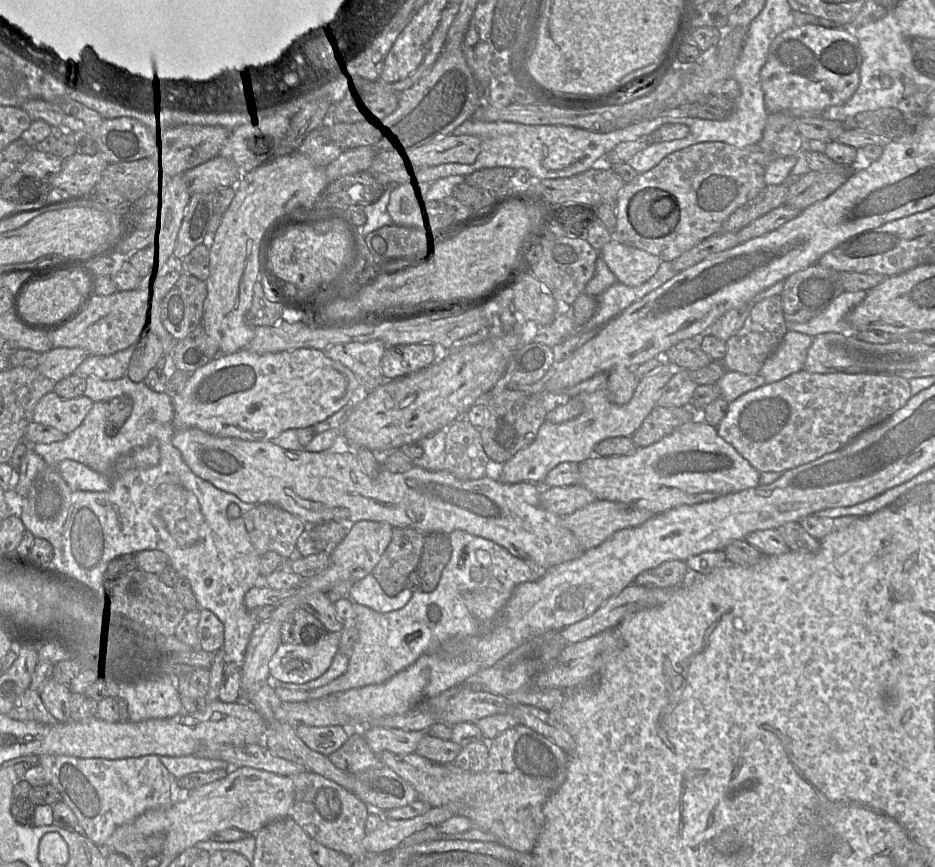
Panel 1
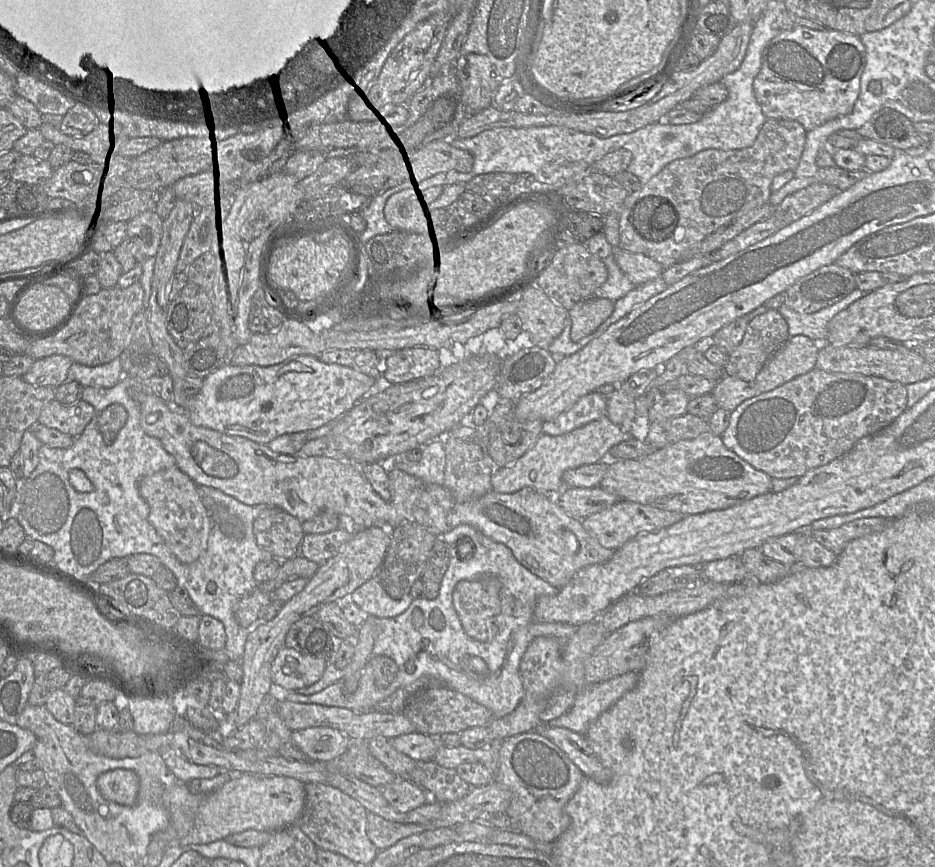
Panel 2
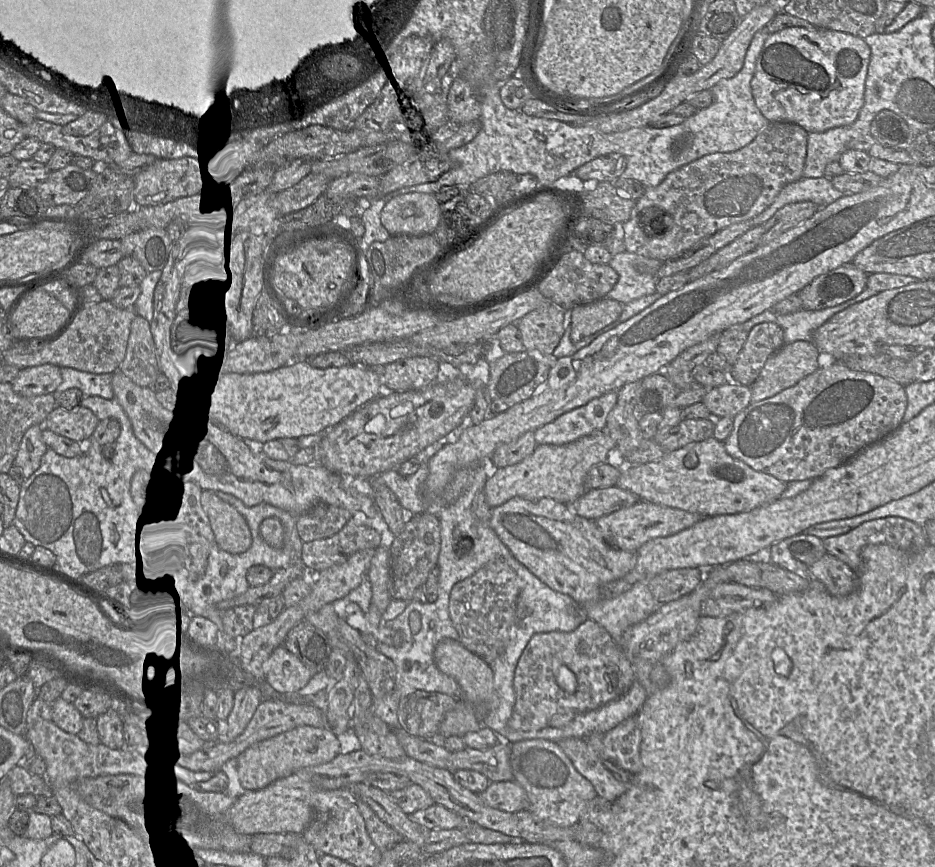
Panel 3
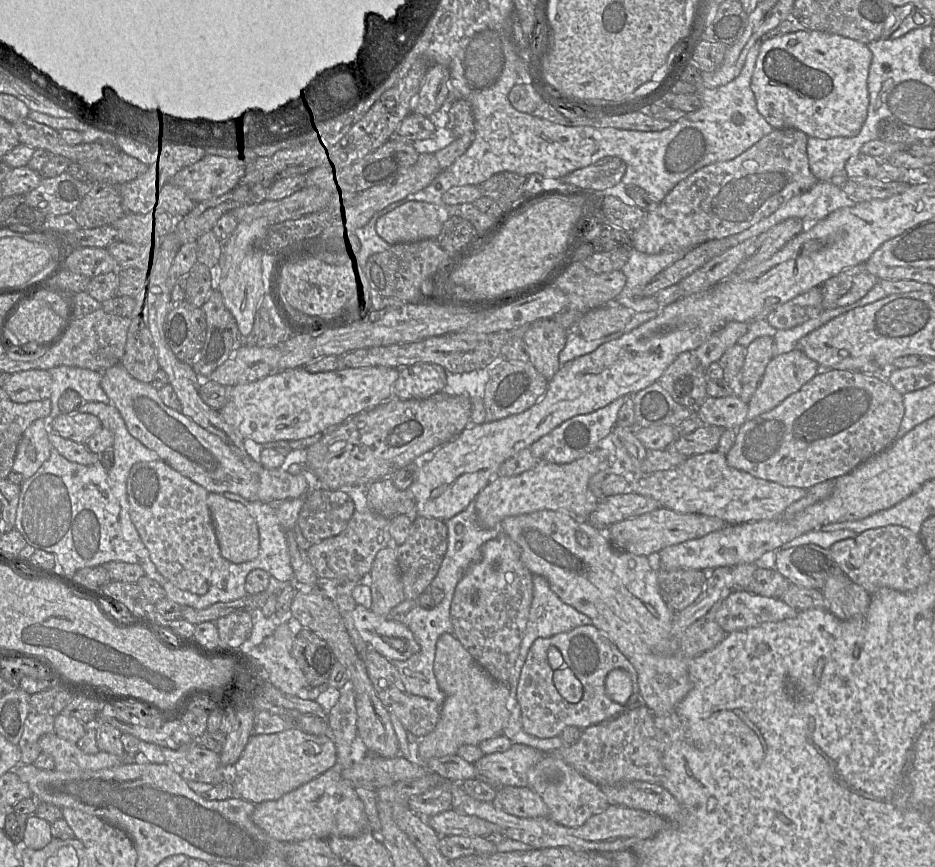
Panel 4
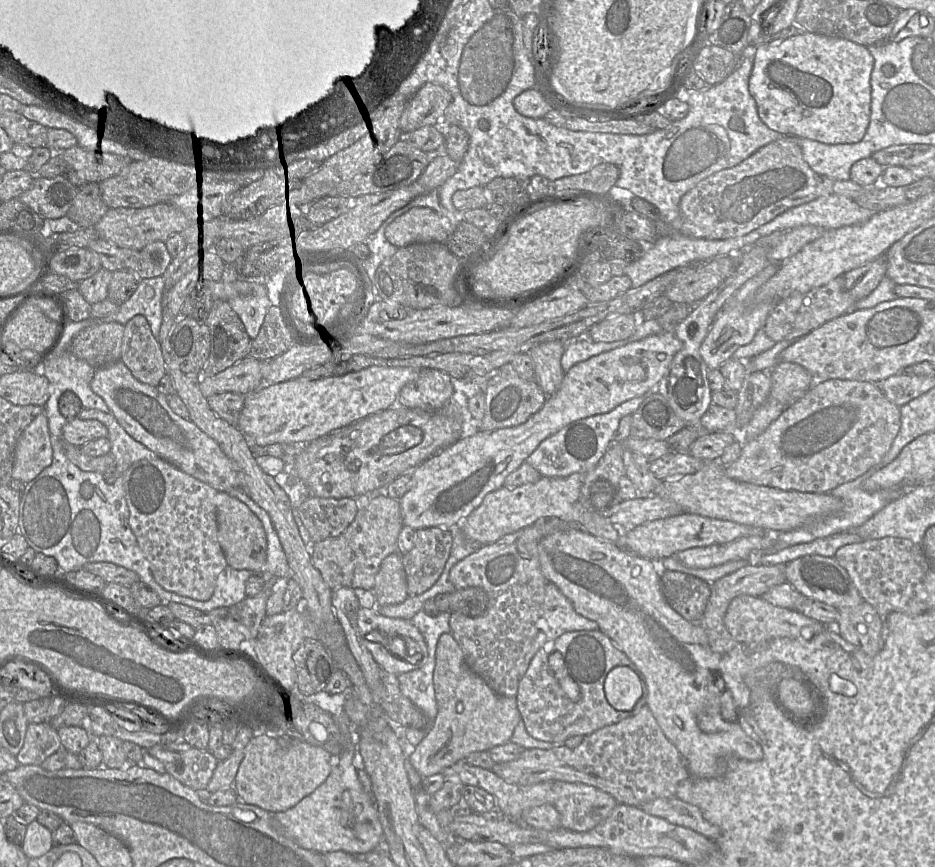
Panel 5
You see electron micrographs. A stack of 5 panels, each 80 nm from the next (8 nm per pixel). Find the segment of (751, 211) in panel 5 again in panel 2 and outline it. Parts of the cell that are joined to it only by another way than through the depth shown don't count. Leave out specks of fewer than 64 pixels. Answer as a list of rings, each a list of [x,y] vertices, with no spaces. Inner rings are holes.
[[[768,118],[762,129],[760,130],[754,143],[747,148],[737,150],[706,149],[698,152],[691,157],[681,158],[670,162],[658,174],[656,174],[648,182],[646,182],[640,190],[627,195],[620,213],[620,243],[619,247],[614,249],[622,249],[632,253],[643,254],[658,261],[664,266],[664,268],[669,267],[674,263],[685,260],[686,252],[689,249],[704,240],[708,235],[712,234],[720,226],[738,216],[749,212],[752,209],[758,208],[769,202],[770,196],[773,192],[771,188],[773,178],[787,170],[794,171],[798,166],[806,144],[806,134],[806,129],[798,121],[789,119]]]

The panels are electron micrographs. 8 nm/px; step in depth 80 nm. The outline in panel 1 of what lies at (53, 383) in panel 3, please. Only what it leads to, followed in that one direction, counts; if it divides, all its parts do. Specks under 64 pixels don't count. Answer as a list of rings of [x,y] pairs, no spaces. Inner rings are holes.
[[[79,347],[52,348],[50,351],[42,353],[36,369],[45,377],[58,382],[74,374],[88,356],[88,352]]]

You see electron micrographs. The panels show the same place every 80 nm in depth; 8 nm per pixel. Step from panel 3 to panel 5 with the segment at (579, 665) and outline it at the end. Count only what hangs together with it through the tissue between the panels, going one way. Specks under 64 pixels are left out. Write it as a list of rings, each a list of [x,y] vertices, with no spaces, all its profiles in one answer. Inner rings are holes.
[[[581,630],[581,631],[572,631],[572,632],[566,632],[564,634],[562,634],[561,636],[559,636],[558,638],[556,638],[555,640],[551,640],[546,642],[538,651],[537,653],[534,655],[534,657],[532,658],[529,667],[527,669],[527,671],[524,673],[524,675],[522,676],[522,678],[519,681],[518,684],[518,691],[517,691],[517,695],[516,695],[516,703],[517,703],[517,707],[518,710],[521,714],[521,717],[523,719],[523,723],[524,726],[526,728],[526,731],[528,732],[528,734],[530,736],[532,736],[533,738],[537,739],[537,740],[541,740],[541,741],[546,741],[546,742],[551,742],[555,745],[558,744],[563,744],[565,742],[566,739],[568,739],[569,737],[572,736],[587,736],[590,735],[591,733],[595,732],[596,730],[599,730],[605,726],[609,726],[612,724],[616,724],[618,722],[620,722],[621,720],[630,717],[632,715],[634,715],[635,713],[637,713],[642,707],[645,706],[646,701],[647,701],[647,690],[646,687],[644,685],[644,682],[641,678],[642,681],[642,696],[640,698],[640,700],[636,703],[635,707],[631,710],[631,711],[618,711],[616,709],[614,709],[607,701],[606,697],[605,697],[605,693],[604,693],[604,681],[606,678],[606,675],[608,674],[608,672],[618,666],[625,666],[630,668],[631,670],[635,671],[638,675],[639,672],[637,671],[636,667],[634,666],[634,664],[628,659],[628,657],[620,650],[618,649],[618,647],[611,641],[611,639],[605,635],[602,631],[600,630]],[[554,651],[559,651],[563,657],[564,660],[564,665],[561,669],[557,670],[557,671],[553,671],[548,663],[548,658],[550,656],[551,653],[553,653]],[[559,672],[563,672],[572,682],[574,682],[580,689],[580,698],[578,701],[571,701],[570,699],[567,698],[567,696],[565,695],[565,692],[563,690],[563,688],[559,685],[556,674]]]

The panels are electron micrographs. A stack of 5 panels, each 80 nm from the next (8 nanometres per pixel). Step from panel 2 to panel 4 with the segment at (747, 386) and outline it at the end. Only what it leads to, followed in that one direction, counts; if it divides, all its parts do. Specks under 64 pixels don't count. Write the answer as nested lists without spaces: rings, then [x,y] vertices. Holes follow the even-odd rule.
[[[736,394],[727,397],[707,397],[697,416],[702,424],[723,429],[737,429],[746,421],[748,404]]]

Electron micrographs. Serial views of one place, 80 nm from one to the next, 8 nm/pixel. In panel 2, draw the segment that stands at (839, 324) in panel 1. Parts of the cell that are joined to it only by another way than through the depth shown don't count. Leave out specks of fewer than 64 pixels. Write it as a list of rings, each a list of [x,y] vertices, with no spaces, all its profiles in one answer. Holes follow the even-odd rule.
[[[856,288],[839,302],[811,314],[798,313],[786,305],[781,305],[777,310],[788,324],[789,337],[804,335],[821,344],[826,340],[831,319],[866,294]]]

